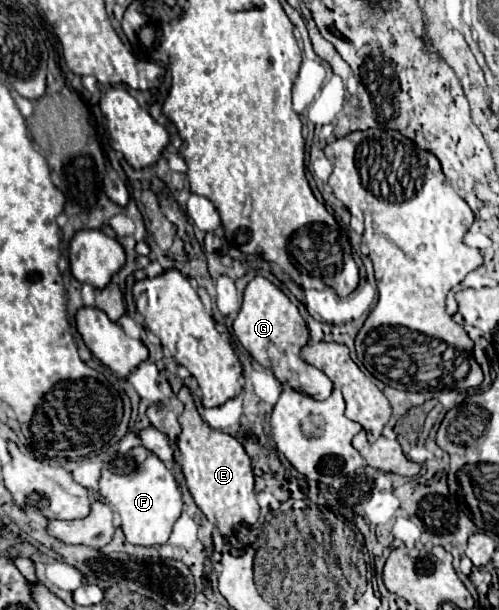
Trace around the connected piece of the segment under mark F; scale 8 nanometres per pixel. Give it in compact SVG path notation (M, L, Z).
M143 446L133 448L127 454L103 464L99 492L107 498L109 506L119 516L125 538L137 546L165 544L183 506L181 492L177 488L173 474L153 452L149 452Z

